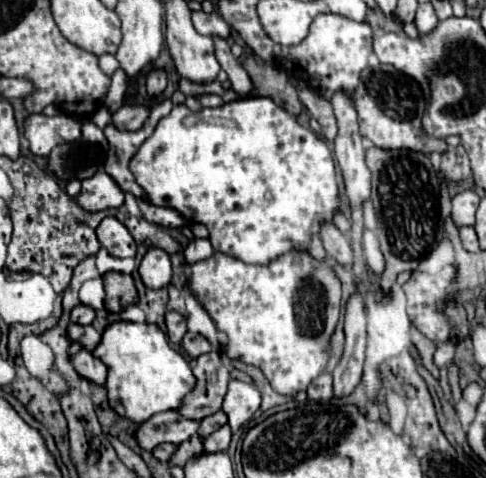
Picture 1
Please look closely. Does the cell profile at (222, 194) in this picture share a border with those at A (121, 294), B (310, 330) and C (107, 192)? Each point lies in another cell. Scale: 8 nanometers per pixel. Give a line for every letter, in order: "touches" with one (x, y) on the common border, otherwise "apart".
A: apart
B: touches (258, 264)
C: apart

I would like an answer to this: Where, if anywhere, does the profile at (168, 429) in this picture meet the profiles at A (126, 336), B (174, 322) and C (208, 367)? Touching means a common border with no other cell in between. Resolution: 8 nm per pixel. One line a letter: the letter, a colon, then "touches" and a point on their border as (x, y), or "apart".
A: touches (156, 413)
B: apart
C: touches (186, 417)

